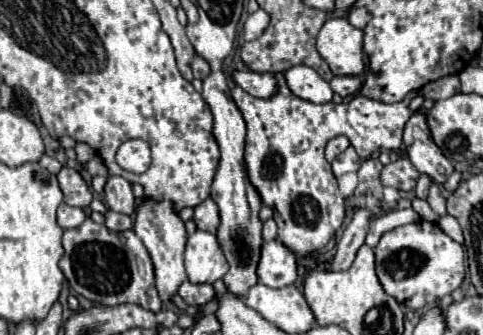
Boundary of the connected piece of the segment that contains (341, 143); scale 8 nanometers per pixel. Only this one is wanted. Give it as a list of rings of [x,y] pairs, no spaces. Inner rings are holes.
[[[335,136],[325,146],[325,158],[331,162],[335,156],[339,156],[349,146],[349,140],[345,136]]]

